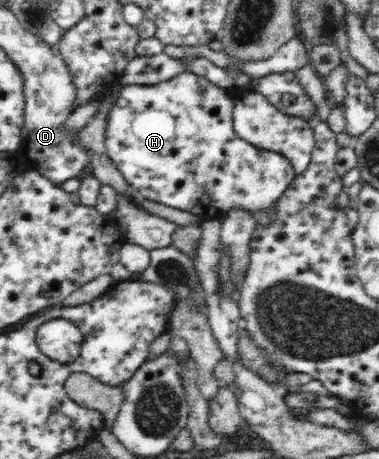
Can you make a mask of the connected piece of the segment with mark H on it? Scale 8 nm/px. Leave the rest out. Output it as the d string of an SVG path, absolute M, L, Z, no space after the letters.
M191 71L181 72L180 75L173 76L172 79L163 80L157 84L127 84L124 85L118 99L114 102L114 107L107 117L106 130L106 151L108 157L115 163L115 166L122 172L128 185L135 193L142 197L173 207L180 211L189 211L197 215L203 222L208 220L216 220L220 216L224 216L230 210L238 208L249 212L252 216L260 212L275 211L276 203L285 192L285 188L292 183L296 172L292 169L290 160L286 159L280 152L273 152L254 147L251 143L240 139L236 135L233 127L234 107L236 101L232 101L226 94L226 89L210 83L203 76L196 75Z

